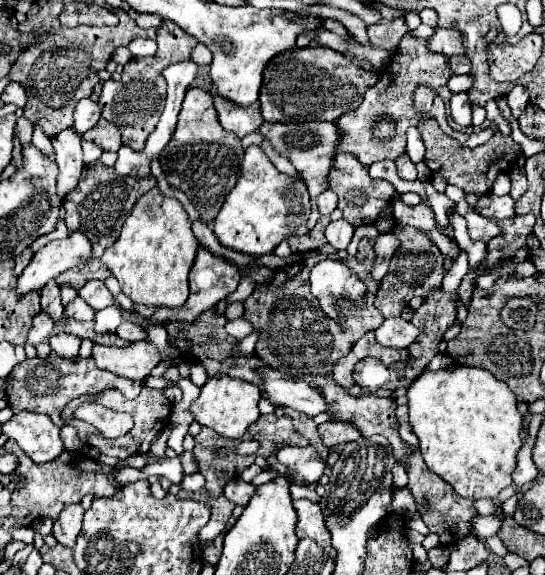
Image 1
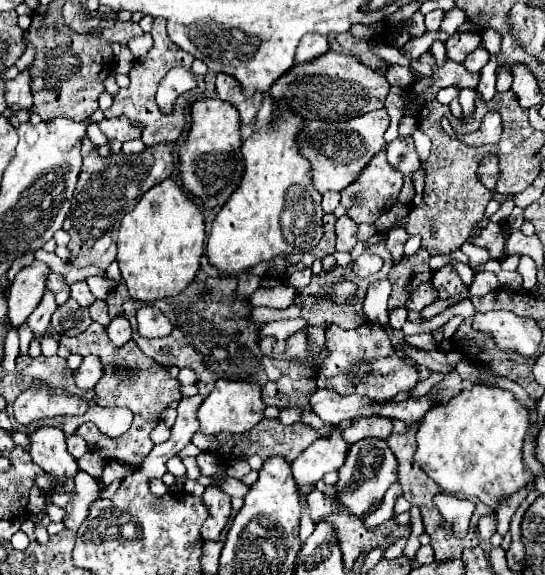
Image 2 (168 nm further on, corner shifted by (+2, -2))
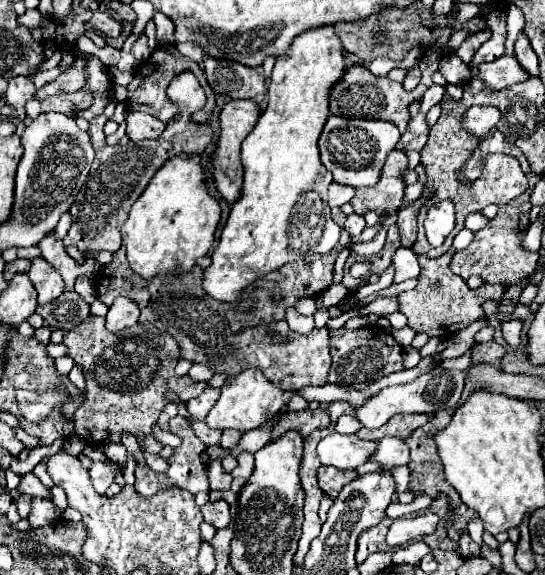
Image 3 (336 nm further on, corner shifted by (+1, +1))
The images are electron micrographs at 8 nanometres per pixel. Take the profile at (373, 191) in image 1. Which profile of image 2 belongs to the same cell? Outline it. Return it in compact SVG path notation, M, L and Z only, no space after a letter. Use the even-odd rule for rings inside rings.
M381 151L369 161L369 165L359 175L359 179L341 191L341 205L347 209L347 215L355 223L373 225L375 219L381 217L383 213L387 213L391 203L395 203L401 187L403 187L403 175L397 169L393 169L393 165L385 157L385 151Z

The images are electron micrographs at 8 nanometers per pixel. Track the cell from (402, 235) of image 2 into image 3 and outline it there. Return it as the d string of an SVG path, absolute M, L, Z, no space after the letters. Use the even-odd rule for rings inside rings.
M416 200L412 206L406 206L398 214L398 230L400 230L400 246L412 248L416 240L416 204L424 204L424 200Z

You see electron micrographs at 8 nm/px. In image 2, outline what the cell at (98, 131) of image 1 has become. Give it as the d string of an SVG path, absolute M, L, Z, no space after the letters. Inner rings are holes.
M119 117L119 119L103 119L99 123L101 131L105 133L105 137L109 139L117 139L121 143L129 141L129 139L139 139L143 127L141 125L133 125L131 121L127 121L127 117Z

